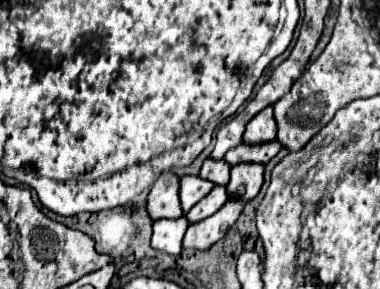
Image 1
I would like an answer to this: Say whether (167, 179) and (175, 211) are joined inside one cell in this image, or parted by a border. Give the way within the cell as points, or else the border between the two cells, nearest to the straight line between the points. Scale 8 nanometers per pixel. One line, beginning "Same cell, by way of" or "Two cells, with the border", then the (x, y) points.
Same cell, by way of (173, 189)

